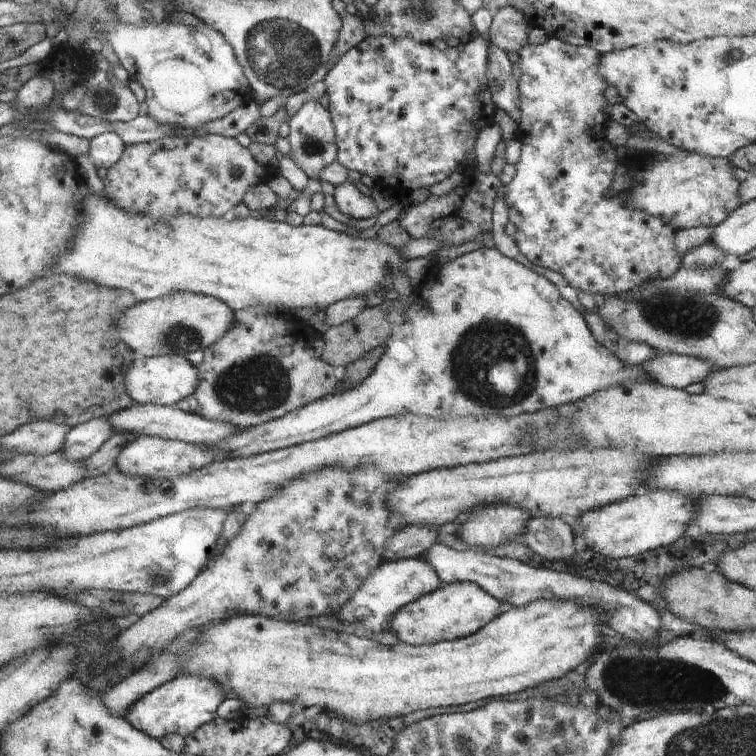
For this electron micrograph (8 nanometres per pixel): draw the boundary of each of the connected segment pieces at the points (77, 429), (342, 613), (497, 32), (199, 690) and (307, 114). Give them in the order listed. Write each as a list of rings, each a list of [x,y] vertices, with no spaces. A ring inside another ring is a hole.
[[[109,417],[92,419],[70,428],[63,454],[70,460],[83,461],[93,456],[114,434]]]
[[[424,558],[384,562],[363,582],[361,589],[358,589],[354,596],[335,613],[335,618],[340,618],[344,624],[343,632],[359,637],[369,636],[370,633],[366,630],[373,632],[390,630],[390,622],[398,609],[416,601],[417,598],[424,597],[425,594],[433,593],[440,586],[442,586],[441,577]]]
[[[503,2],[498,10],[493,11],[492,23],[485,37],[506,54],[518,52],[529,44],[530,27],[528,19],[516,7]]]
[[[178,673],[172,680],[162,683],[153,691],[146,693],[133,702],[133,706],[125,710],[123,717],[138,730],[153,739],[159,739],[169,734],[188,736],[196,732],[207,721],[217,716],[216,709],[226,698],[221,687],[214,679],[202,675]]]
[[[310,101],[302,105],[302,108],[291,118],[288,118],[290,135],[286,138],[291,148],[286,152],[308,176],[313,178],[325,166],[337,160],[336,127],[330,120],[329,110],[322,108],[316,101]]]

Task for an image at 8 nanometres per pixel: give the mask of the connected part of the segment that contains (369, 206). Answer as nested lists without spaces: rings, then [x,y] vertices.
[[[353,183],[336,185],[333,197],[340,212],[366,224],[374,221],[379,214],[372,197],[364,195]]]

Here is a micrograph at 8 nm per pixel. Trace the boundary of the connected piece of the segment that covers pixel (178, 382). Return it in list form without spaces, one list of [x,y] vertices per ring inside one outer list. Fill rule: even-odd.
[[[170,355],[136,359],[125,374],[125,389],[134,403],[154,403],[176,406],[183,398],[193,395],[200,385],[199,367],[194,366],[185,355]]]

